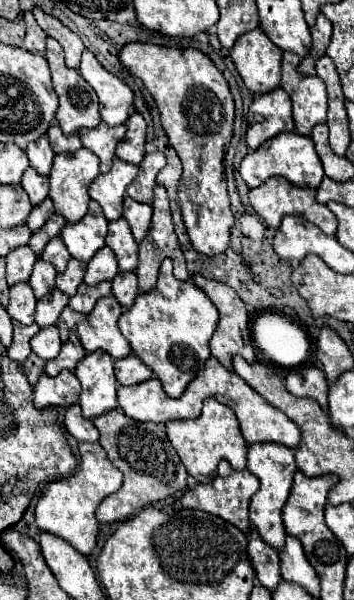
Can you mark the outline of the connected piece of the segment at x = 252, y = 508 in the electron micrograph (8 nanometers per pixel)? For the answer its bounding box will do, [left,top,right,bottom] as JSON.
[247,443,297,551]

